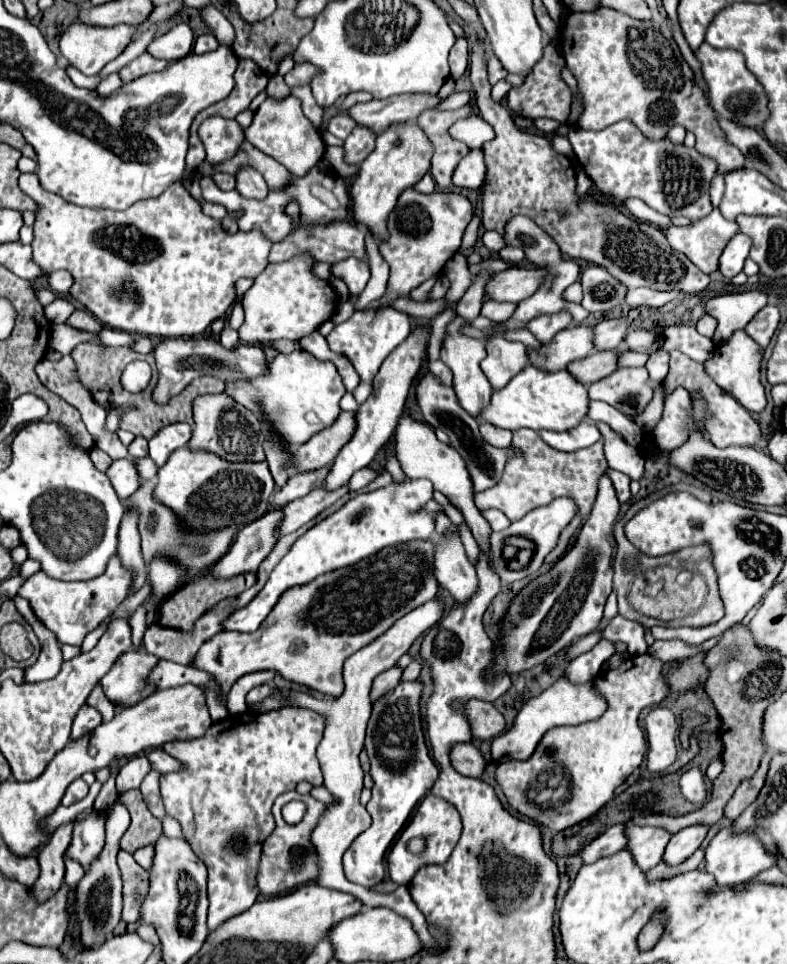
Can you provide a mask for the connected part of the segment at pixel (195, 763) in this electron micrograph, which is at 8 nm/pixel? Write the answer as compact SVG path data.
M287 706L287 708L281 708L277 712L269 712L269 714L261 714L261 712L243 712L243 714L237 714L237 716L227 716L225 720L217 722L217 724L211 724L209 730L201 736L201 738L193 738L193 740L179 740L179 742L167 742L163 746L163 750L167 754L171 754L173 758L177 758L183 768L177 770L177 772L169 772L169 774L161 774L161 780L159 780L159 786L161 786L161 796L163 796L163 804L165 804L165 810L171 818L175 818L181 828L183 828L183 836L185 840L191 844L193 852L197 854L197 858L201 862L205 862L208 872L207 881L207 894L208 894L208 916L207 925L210 930L215 930L219 924L223 924L225 920L245 912L247 908L251 908L257 900L257 866L259 866L259 858L261 858L261 848L263 848L263 842L265 838L273 832L275 828L275 822L273 822L273 814L271 814L271 806L275 802L275 798L281 794L281 792L287 792L287 790L293 790L299 782L307 780L311 784L321 784L321 766L317 764L317 744L321 742L321 736L323 736L323 730L325 730L325 716L321 716L319 712L315 710L309 710L309 708L299 708L299 706Z

